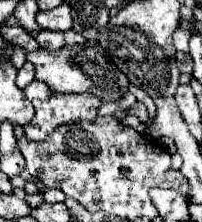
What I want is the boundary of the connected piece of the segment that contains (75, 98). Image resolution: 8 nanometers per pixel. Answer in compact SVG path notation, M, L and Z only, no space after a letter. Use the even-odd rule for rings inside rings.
M31 81L25 89L23 89L25 97L33 103L35 107L35 117L31 119L31 123L25 125L25 137L29 141L43 141L47 139L59 125L63 123L71 123L71 121L95 121L99 117L99 107L103 105L103 101L95 95L89 93L77 93L77 95L53 95L49 93L49 89L45 87L45 83L41 81Z

